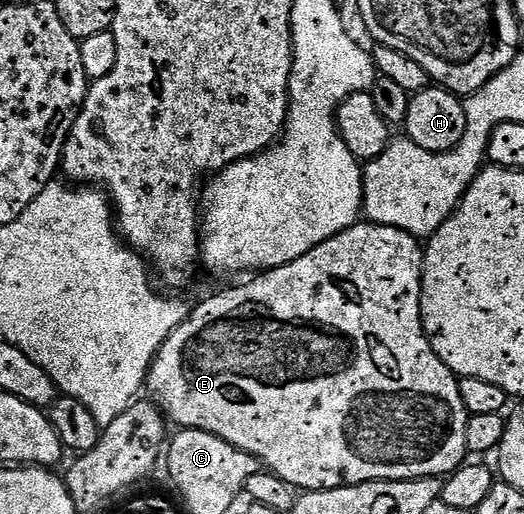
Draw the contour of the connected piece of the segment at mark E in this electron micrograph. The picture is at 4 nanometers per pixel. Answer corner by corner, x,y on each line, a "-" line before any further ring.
361,221
355,223
350,229
346,229
342,233
338,233
334,237
330,237
326,241
322,241
322,245
318,245
314,249
310,249
310,253
306,253
302,257
298,257
294,261
290,261
281,267
274,267
271,271
265,271
257,274
249,283
244,283
241,287
232,287
229,291
220,291
217,295
209,297
205,303
200,303
197,307
191,308
190,314
184,320
182,325
178,325
178,329
174,329
174,333
170,333
170,337
166,337
166,341
162,345
162,349
156,354
156,360
152,362
152,367
148,371
147,390
152,390
151,398
155,400
161,411
177,428
198,429
206,433
214,433
214,437
222,437
224,441
230,441
230,445
234,445
238,449
242,449
246,453
253,455
255,459
259,459
261,464
273,475
282,477
282,481
286,481
290,486
305,491
325,491
326,489
338,489
339,487
349,487
350,485
358,485
359,483
373,483
374,481
382,481
383,479
431,479
433,477
448,477
457,467
465,462
466,456
469,454
466,445
466,425
469,421
468,410
462,401
462,393
460,392
460,379
452,374
449,369
438,357
438,353
434,353
434,349
430,345
428,335
424,331
424,318
420,312
420,298
422,297
422,289
424,288
424,252
421,240
417,236
406,233
397,227
387,227
381,223
371,221

